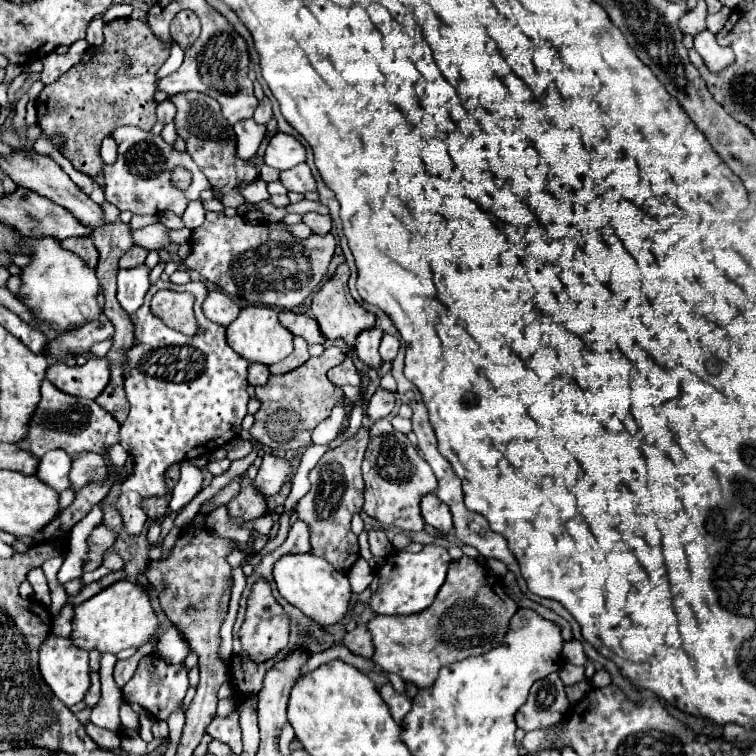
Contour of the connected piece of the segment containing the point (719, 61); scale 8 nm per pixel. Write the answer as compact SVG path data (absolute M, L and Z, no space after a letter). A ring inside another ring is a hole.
M710 30L700 32L698 36L694 36L694 50L704 58L706 66L712 72L720 72L726 66L730 66L734 62L734 54L730 48L722 48L716 42L716 36Z

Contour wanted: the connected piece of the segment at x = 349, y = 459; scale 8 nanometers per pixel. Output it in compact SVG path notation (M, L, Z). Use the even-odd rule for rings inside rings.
M360 428L352 438L344 440L338 448L328 450L310 472L310 482L312 482L310 492L296 504L298 518L308 524L312 534L310 536L312 554L328 562L340 562L340 572L344 574L360 558L358 538L350 530L350 520L356 512L362 510L364 504L364 480L362 480L360 464L368 442L370 442L368 430Z

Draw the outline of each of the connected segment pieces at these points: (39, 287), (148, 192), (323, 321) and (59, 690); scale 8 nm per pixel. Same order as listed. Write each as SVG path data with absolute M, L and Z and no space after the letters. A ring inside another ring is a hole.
M28 236L26 242L32 262L20 272L22 286L18 296L32 310L32 314L58 332L66 332L72 324L86 324L98 318L100 308L96 296L100 284L96 272L88 268L74 252L62 248L60 240L54 236Z
M120 126L114 130L112 138L118 144L118 158L114 164L104 166L104 182L106 182L106 200L112 202L120 212L130 210L134 214L160 214L172 210L182 216L186 206L192 200L198 200L200 192L210 186L206 176L198 170L194 160L186 152L178 152L174 146L166 144L162 136L140 130L136 126ZM176 166L186 168L192 174L192 182L188 190L180 190L172 184L172 170Z
M342 262L342 264L336 268L334 276L332 276L332 278L322 286L322 290L314 296L314 300L312 300L312 314L316 316L316 320L318 320L318 324L320 324L320 330L322 330L322 334L324 334L328 340L338 340L338 338L340 338L340 340L344 340L346 344L354 346L354 344L356 344L356 336L358 336L362 330L374 326L376 316L374 316L372 312L368 312L366 308L362 308L362 306L352 298L352 294L348 292L348 274L350 274L348 264Z
M50 634L40 650L40 672L46 680L46 684L52 688L52 692L66 704L74 706L84 700L88 688L90 688L90 666L88 666L88 652L72 646L72 640L58 638Z

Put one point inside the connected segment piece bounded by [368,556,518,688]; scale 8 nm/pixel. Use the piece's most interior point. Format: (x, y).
(470, 615)

